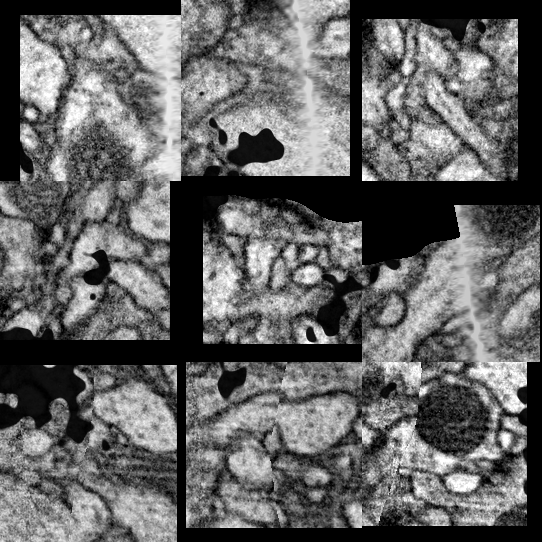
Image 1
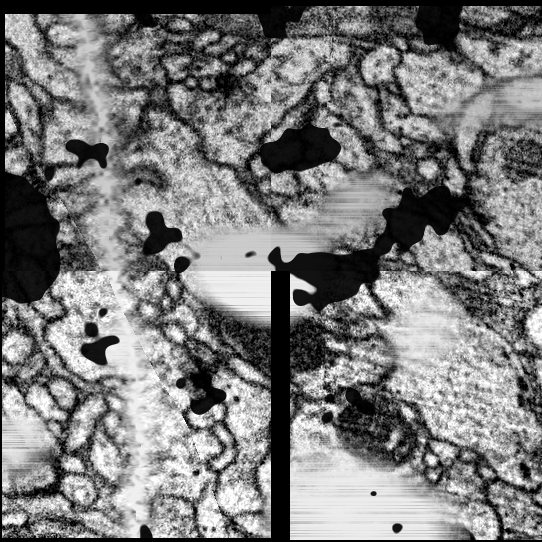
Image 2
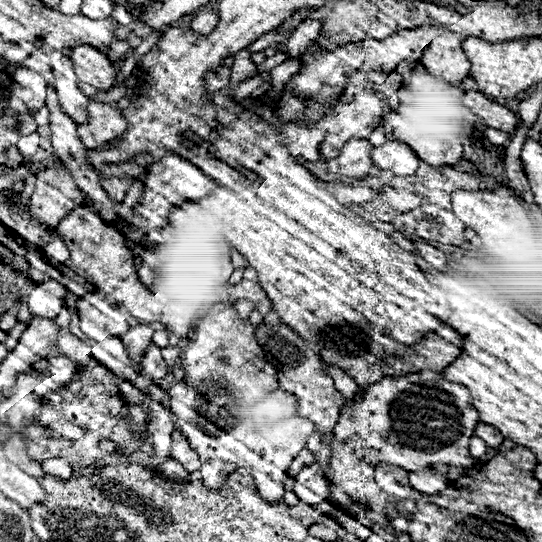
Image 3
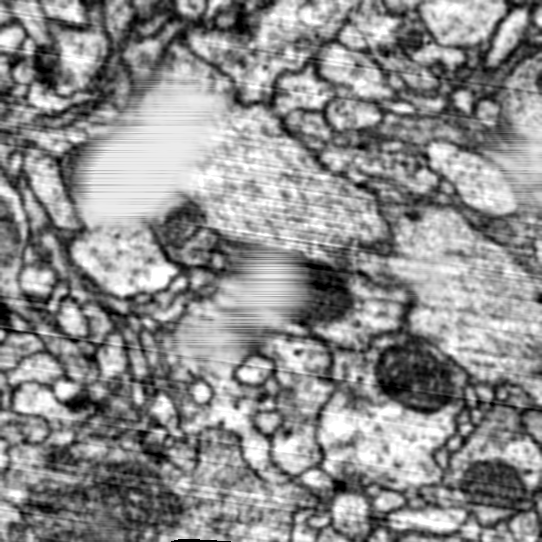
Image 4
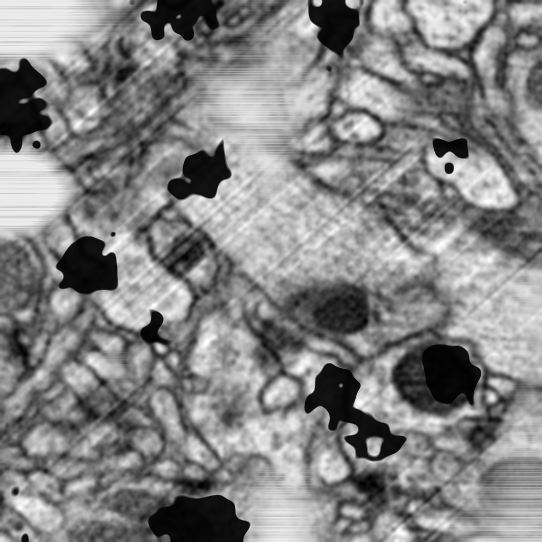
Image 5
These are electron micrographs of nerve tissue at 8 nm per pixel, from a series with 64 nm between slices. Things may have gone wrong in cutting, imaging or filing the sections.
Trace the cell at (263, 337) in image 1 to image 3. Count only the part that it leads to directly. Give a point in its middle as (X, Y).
(38, 62)

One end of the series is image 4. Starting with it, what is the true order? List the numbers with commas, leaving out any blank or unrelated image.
4, 2, 5, 3, 1

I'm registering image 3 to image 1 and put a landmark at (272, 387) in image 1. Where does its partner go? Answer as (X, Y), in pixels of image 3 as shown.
(447, 19)

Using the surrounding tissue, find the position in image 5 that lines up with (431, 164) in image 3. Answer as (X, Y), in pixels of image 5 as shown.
(395, 128)

